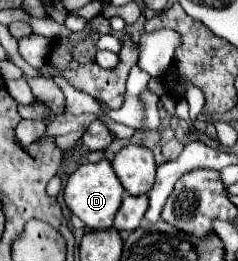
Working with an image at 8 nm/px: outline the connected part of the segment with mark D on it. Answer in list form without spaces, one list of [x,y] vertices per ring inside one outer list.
[[[100,160],[98,164],[82,164],[68,178],[62,196],[64,196],[64,202],[70,208],[70,212],[74,216],[78,216],[90,230],[106,230],[106,228],[112,228],[114,216],[116,216],[122,196],[124,196],[124,188],[120,184],[118,176],[114,174],[110,162]]]

